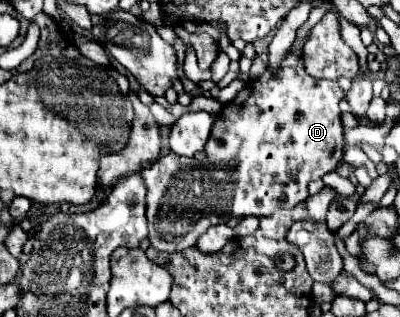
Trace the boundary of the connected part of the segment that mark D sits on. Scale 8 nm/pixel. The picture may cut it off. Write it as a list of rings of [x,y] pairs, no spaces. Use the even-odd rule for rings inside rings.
[[[292,50],[282,58],[276,74],[266,70],[260,78],[252,80],[238,92],[238,96],[228,102],[222,114],[216,118],[212,126],[212,134],[206,146],[206,160],[198,162],[194,158],[182,158],[178,154],[164,154],[150,166],[146,166],[140,176],[146,186],[146,202],[160,202],[160,222],[158,212],[148,212],[148,240],[156,250],[164,252],[182,252],[190,246],[196,246],[198,238],[210,228],[212,208],[220,208],[220,220],[228,220],[234,216],[268,216],[276,208],[292,208],[298,202],[306,200],[308,184],[312,180],[322,178],[324,174],[338,168],[344,156],[344,128],[342,128],[342,112],[338,102],[346,96],[346,92],[338,86],[338,82],[316,80],[304,70],[304,60],[296,56]],[[170,208],[170,214],[164,210]]]

